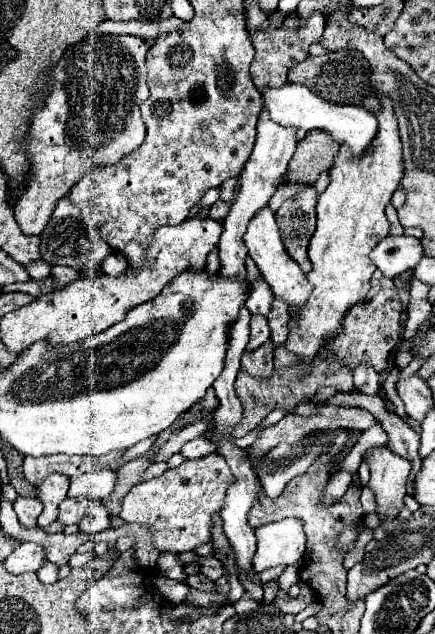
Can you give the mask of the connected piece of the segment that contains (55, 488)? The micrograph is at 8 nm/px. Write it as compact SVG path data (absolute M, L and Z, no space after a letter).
M51 473L37 491L37 497L43 501L43 513L37 519L39 527L47 527L53 521L57 521L59 515L59 503L67 497L67 489L69 489L69 479L61 473Z

